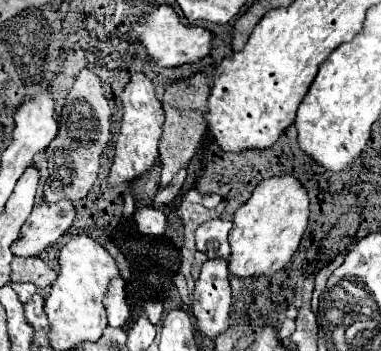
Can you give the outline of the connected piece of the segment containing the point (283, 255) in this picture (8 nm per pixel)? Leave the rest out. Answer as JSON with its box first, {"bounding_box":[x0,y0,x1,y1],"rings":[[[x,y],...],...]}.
{"bounding_box":[229,176,309,278],"rings":[[[273,176],[263,180],[251,198],[235,212],[233,228],[229,232],[229,274],[235,278],[273,276],[283,270],[295,254],[301,236],[307,228],[309,198],[307,190],[293,176]]]}

